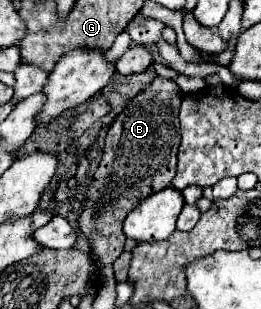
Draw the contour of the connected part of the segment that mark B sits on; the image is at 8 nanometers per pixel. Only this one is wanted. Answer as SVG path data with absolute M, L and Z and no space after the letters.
M155 78L151 86L127 102L123 112L109 126L105 136L103 156L97 176L87 190L87 202L79 214L79 230L87 238L91 250L99 256L103 266L113 264L125 246L123 220L147 196L169 188L177 168L177 150L181 142L179 132L179 104L177 84L167 78Z

